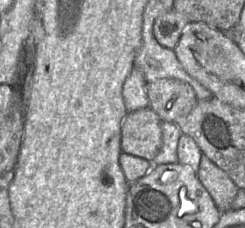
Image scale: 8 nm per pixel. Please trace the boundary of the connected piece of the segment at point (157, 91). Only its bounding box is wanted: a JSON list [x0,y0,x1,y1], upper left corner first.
[147,79,198,124]

